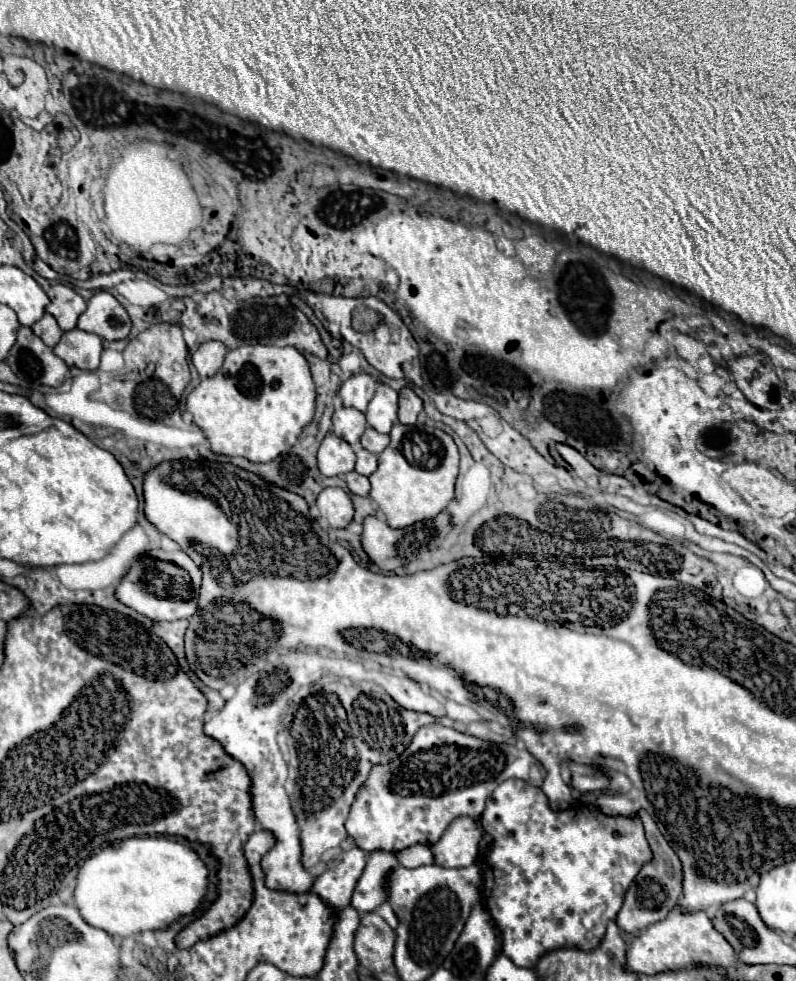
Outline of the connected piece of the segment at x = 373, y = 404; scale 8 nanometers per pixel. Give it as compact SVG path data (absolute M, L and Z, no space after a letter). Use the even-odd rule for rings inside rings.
M379 383L375 397L369 401L365 411L367 423L379 433L389 433L398 419L398 392L389 385Z

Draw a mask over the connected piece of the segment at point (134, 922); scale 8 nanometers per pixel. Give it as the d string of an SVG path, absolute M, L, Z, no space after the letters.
M129 837L83 861L75 903L89 925L123 939L143 931L167 929L181 915L195 913L207 889L209 869L191 845L171 837Z

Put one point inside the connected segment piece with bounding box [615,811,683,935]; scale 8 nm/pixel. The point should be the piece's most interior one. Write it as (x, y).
(656, 890)

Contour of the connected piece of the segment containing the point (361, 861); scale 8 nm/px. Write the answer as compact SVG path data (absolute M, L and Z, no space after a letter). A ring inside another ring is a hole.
M349 849L337 855L339 865L333 871L325 871L317 877L317 885L313 885L313 893L317 893L329 907L341 911L349 905L351 893L357 885L357 879L365 867L365 853L361 849Z

